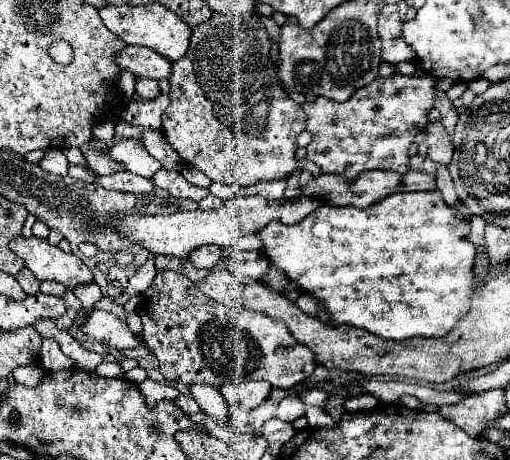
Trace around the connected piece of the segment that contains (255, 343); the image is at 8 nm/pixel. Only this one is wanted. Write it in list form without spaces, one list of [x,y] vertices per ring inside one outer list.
[[[159,271],[141,299],[143,341],[153,349],[161,363],[159,369],[169,381],[205,383],[215,389],[225,383],[269,381],[273,387],[291,389],[307,381],[317,367],[315,353],[297,343],[281,319],[249,311],[243,305],[221,305],[175,271]]]

